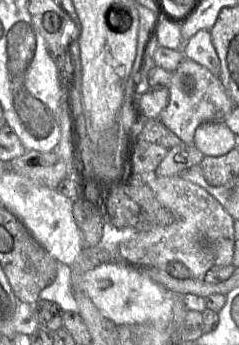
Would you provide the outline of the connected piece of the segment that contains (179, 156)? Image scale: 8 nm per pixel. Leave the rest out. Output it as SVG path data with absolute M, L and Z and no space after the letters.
M183 142L168 150L156 168L155 175L162 177L179 175L184 169L200 165L203 158L204 155L194 144Z

